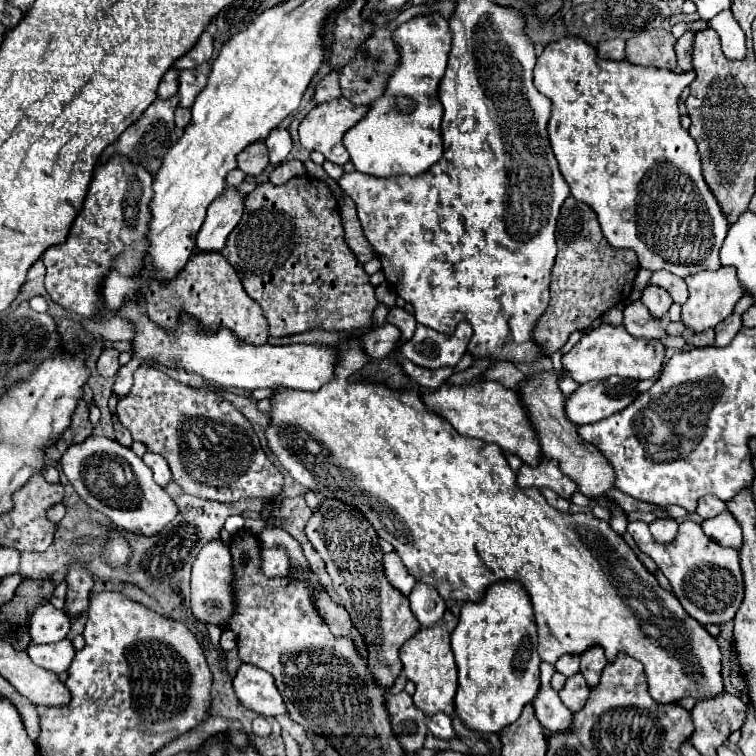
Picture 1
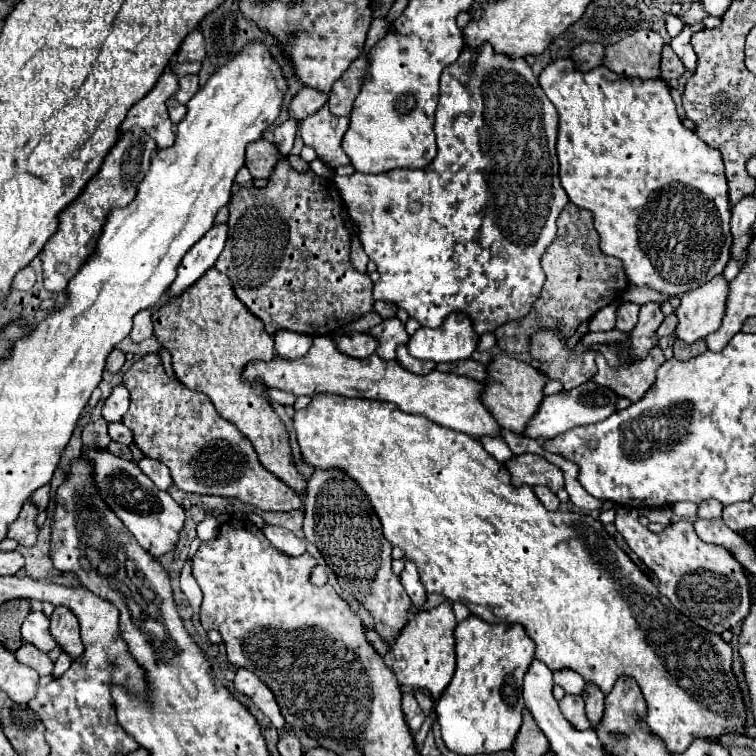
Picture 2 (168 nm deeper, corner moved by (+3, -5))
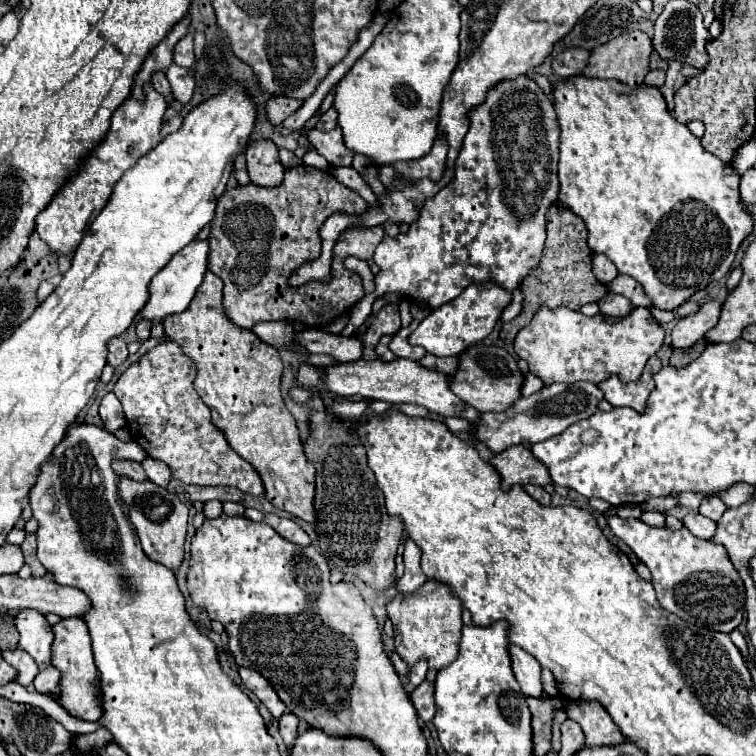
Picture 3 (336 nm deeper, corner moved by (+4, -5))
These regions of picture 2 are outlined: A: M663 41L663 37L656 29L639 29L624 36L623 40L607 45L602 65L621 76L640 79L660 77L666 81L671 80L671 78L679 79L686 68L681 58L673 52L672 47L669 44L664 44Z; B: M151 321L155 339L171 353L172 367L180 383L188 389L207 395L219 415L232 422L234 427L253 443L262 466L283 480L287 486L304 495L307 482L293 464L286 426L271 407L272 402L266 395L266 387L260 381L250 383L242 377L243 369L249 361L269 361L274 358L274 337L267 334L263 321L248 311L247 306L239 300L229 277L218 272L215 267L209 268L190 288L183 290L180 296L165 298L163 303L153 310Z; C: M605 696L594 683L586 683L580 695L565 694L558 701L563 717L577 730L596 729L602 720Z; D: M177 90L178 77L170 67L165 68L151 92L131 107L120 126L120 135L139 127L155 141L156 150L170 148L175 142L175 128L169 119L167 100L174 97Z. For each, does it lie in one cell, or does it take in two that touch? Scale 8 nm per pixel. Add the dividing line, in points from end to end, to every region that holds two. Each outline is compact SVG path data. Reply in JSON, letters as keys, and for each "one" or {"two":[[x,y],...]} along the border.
{"A":{"two":[[664,44],[661,48],[660,76]]},"B":"one","C":{"two":[[580,694],[584,703],[585,715],[592,727]]},"D":"one"}

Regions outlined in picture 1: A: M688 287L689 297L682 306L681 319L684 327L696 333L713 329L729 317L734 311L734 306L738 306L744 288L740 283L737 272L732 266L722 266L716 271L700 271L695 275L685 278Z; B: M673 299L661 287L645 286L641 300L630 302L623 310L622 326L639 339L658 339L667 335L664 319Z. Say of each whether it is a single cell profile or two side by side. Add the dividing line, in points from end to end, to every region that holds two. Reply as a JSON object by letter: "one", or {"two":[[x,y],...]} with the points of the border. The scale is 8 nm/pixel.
{"A":"one","B":{"two":[[641,299],[647,310],[654,317],[660,318],[663,321]]}}

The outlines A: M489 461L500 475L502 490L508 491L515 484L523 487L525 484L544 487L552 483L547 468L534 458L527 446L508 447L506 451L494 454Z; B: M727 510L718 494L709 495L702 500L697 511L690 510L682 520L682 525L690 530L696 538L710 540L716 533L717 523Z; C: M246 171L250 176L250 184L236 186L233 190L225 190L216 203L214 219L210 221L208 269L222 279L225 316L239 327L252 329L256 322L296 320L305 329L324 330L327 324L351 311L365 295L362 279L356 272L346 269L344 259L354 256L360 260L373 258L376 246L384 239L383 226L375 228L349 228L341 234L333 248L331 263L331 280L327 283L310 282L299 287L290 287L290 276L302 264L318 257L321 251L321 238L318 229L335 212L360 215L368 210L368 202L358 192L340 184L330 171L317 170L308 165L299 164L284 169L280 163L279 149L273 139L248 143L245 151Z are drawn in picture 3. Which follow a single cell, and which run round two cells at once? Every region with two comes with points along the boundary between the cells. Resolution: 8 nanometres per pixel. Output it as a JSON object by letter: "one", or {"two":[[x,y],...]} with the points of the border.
{"A":"one","B":{"two":[[697,511],[707,517],[717,522]]},"C":{"two":[[285,169],[283,179],[275,186],[268,187],[251,183]]}}

